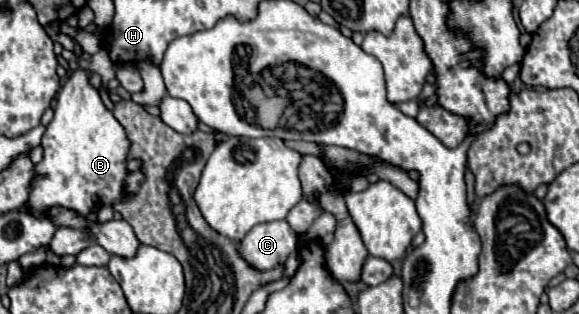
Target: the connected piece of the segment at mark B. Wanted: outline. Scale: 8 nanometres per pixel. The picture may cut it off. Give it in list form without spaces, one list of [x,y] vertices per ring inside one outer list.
[[[75,70],[59,90],[57,110],[43,134],[41,146],[43,158],[33,166],[35,178],[25,202],[31,216],[47,218],[47,210],[57,206],[87,216],[89,212],[99,212],[101,206],[113,206],[117,200],[131,198],[125,192],[131,142],[111,110],[105,108],[99,92],[91,88],[85,70]]]

